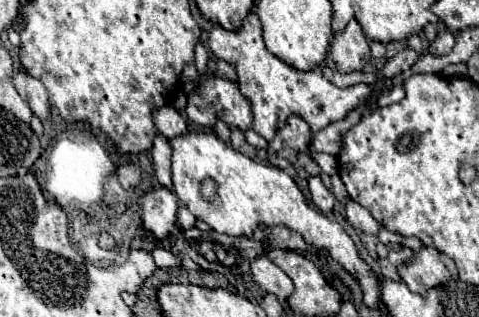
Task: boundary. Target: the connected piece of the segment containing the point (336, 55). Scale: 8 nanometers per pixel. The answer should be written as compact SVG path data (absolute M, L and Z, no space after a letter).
M355 19L347 23L343 33L335 35L331 43L331 59L341 75L361 71L365 63L369 63L369 43L361 31L361 25Z

